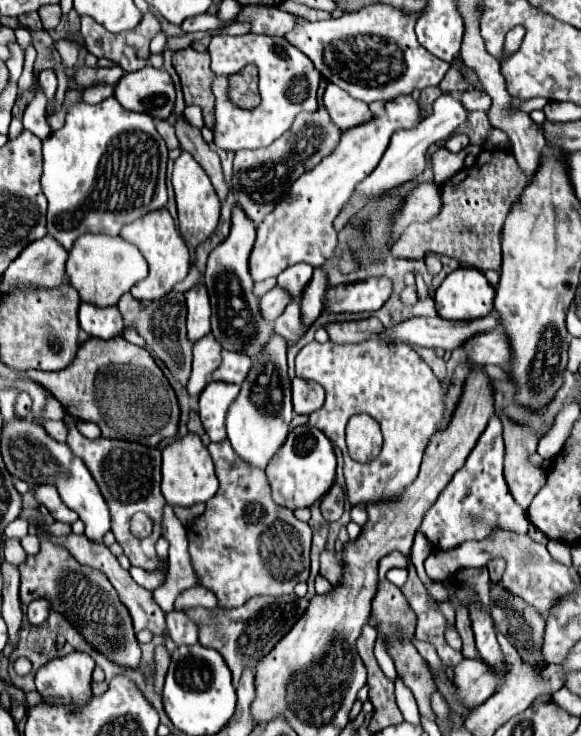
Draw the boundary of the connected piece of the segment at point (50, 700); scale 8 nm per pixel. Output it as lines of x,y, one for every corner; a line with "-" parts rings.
71,652
61,658
49,660
35,674
37,692
49,706
83,708
91,692
91,672
95,662
83,652

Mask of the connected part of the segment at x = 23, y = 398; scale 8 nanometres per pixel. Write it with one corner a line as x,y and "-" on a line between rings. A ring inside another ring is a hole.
19,392
15,404
15,418
29,418
31,414
31,396
27,392

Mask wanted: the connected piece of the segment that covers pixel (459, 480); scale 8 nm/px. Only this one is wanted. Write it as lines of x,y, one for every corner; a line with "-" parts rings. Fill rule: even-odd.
491,416
485,432
479,436
473,452
469,454
465,466
455,472
453,480
441,492
437,502
425,514
421,532
427,540
439,550
459,548
467,540
483,540
495,526
505,526
509,530
527,532
529,520
525,510
513,500
505,478
503,478
503,436
501,436
501,420

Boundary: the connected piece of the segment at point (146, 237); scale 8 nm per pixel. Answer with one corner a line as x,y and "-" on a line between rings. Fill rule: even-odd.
161,208
157,212
149,212
141,220
127,224
125,228
121,228
121,238
135,244
149,264
149,276
131,288
133,298
145,300
145,302
157,300
157,298
165,296
167,292
171,292
171,288
187,276
189,266
191,266
189,250
187,250
187,244
183,242
183,238
179,236
175,222
173,222
171,214
167,212
167,208

